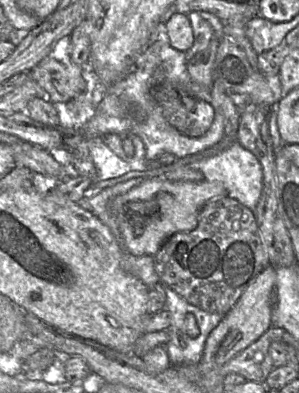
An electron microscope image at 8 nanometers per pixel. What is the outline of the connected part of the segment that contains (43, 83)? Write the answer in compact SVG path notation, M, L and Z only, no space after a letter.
M46 57L28 73L39 86L50 94L50 102L69 102L86 91L83 70L75 64L62 64Z

